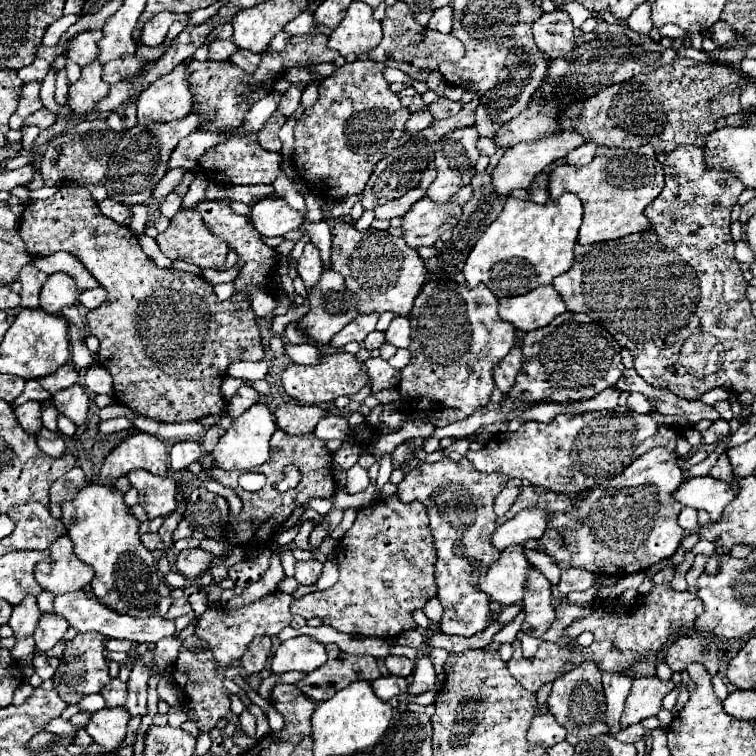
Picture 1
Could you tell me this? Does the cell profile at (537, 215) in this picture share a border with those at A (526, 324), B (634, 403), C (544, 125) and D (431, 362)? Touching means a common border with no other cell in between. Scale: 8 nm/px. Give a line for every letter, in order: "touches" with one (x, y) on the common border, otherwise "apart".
A: touches (525, 293)
B: apart
C: apart
D: touches (486, 286)

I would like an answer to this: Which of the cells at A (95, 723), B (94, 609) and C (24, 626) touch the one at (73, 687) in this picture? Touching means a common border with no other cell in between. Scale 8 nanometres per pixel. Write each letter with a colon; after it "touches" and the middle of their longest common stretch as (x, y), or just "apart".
A: apart
B: touches (96, 632)
C: apart

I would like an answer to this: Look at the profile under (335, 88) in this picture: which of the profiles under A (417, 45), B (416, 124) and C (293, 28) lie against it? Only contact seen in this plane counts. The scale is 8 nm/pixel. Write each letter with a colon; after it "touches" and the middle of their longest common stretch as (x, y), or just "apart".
A: touches (379, 61)
B: touches (405, 124)
C: apart

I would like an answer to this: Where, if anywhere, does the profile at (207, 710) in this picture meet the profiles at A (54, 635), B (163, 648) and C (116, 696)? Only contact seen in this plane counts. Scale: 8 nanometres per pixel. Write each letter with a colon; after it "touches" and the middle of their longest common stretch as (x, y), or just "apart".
A: apart
B: touches (178, 652)
C: apart

